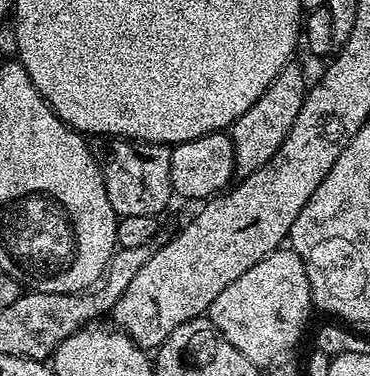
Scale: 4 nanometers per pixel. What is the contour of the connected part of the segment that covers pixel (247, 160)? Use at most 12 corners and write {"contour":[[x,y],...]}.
{"contour":[[295,63],[231,124],[235,172],[277,155],[309,81]]}

